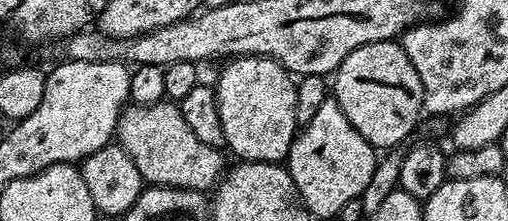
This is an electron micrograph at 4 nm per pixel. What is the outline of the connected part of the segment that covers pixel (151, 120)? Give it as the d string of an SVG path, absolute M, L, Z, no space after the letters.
M164 100L148 106L128 105L119 115L117 142L137 164L144 183L152 186L176 186L182 190L207 192L225 173L224 151L217 146L197 140L197 136L185 124L178 105Z

